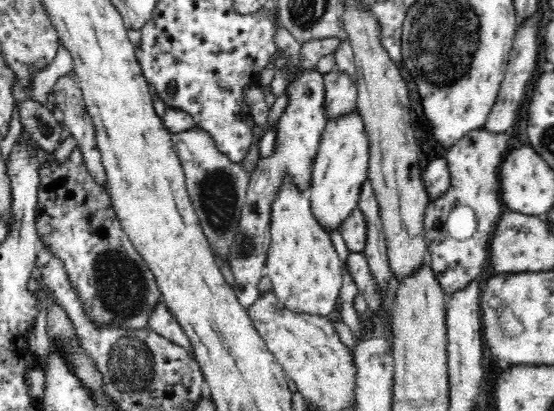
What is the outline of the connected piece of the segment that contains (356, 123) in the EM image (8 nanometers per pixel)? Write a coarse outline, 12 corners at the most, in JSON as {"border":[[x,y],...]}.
{"border":[[357,107],[326,122],[310,182],[325,230],[356,209],[372,157]]}

